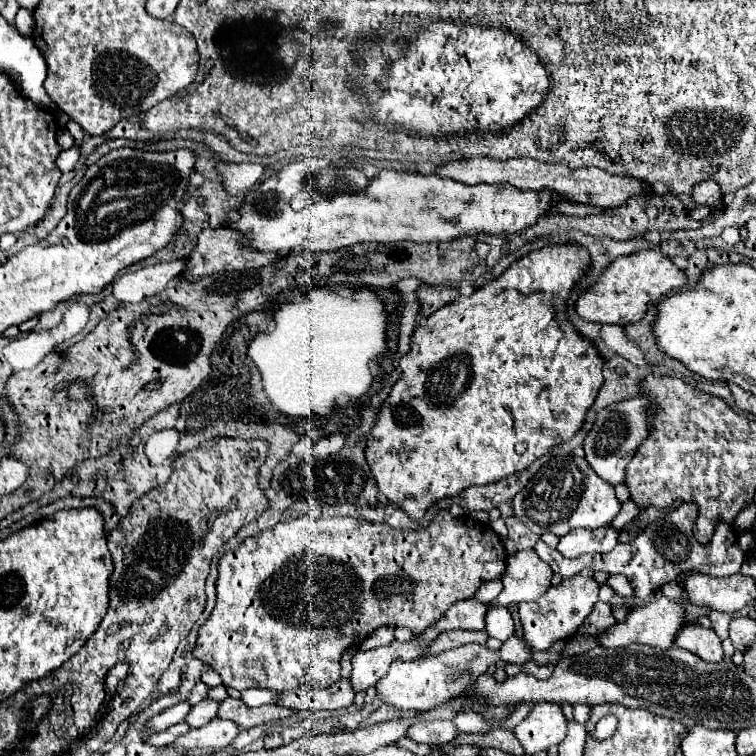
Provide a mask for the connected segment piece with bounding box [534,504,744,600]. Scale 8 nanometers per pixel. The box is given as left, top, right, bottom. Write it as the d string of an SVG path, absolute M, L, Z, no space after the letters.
M682 504L680 508L670 510L668 514L664 514L650 526L646 526L634 540L630 540L626 544L618 544L608 554L586 554L580 558L562 558L562 554L558 554L558 550L548 548L542 540L536 542L534 552L544 562L548 562L550 568L554 572L558 572L562 578L572 578L584 568L602 570L608 574L624 574L628 578L630 586L634 588L634 596L640 600L646 600L662 584L676 580L680 576L680 572L684 572L684 570L696 570L696 572L716 576L716 578L726 578L726 576L740 572L740 566L744 562L744 552L738 546L738 536L734 532L734 528L728 526L726 522L720 522L712 536L712 542L704 546L704 544L696 542L696 538L692 534L692 524L694 524L696 516L698 516L698 512L696 512L694 504Z

